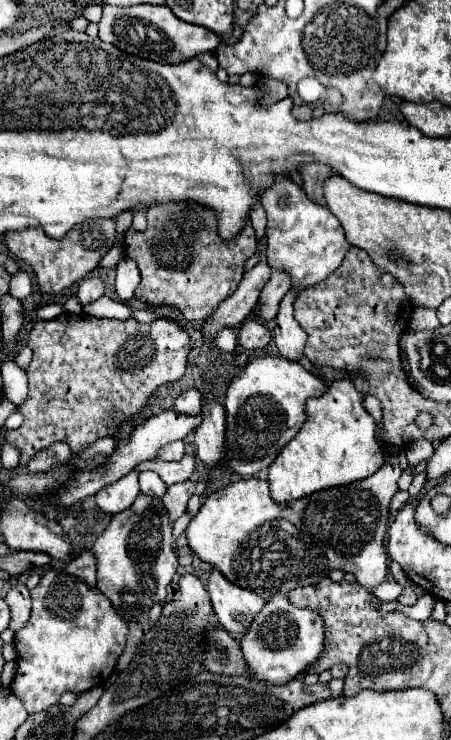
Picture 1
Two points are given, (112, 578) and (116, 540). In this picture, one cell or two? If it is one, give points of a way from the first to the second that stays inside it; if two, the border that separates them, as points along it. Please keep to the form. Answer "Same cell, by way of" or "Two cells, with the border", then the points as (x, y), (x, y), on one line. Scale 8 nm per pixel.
Same cell, by way of (114, 578)

